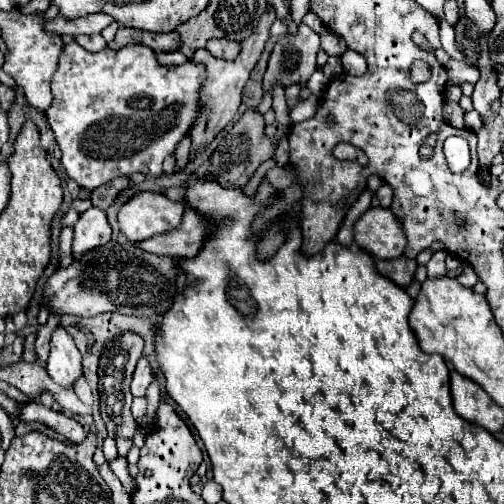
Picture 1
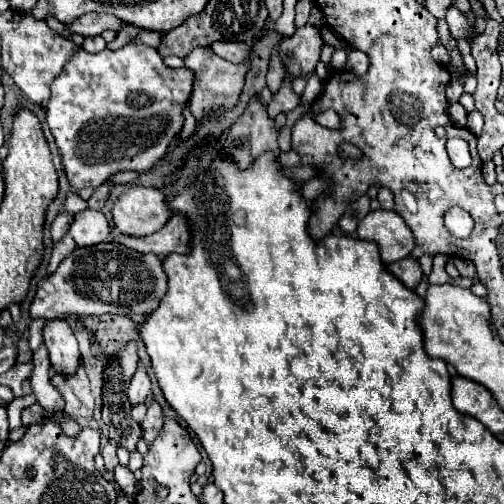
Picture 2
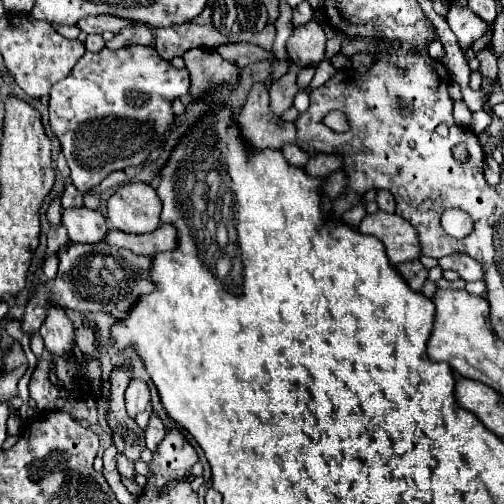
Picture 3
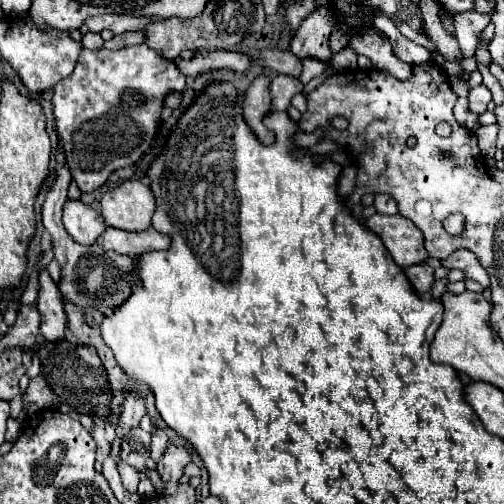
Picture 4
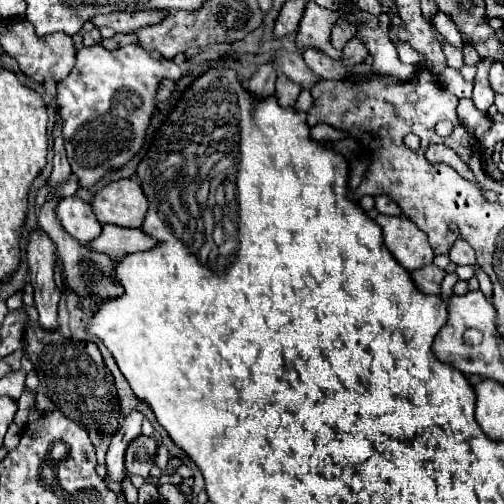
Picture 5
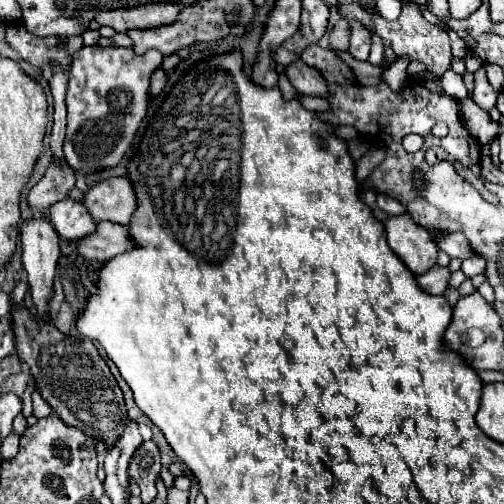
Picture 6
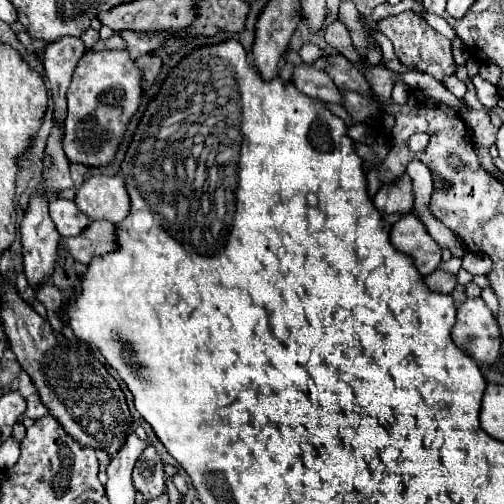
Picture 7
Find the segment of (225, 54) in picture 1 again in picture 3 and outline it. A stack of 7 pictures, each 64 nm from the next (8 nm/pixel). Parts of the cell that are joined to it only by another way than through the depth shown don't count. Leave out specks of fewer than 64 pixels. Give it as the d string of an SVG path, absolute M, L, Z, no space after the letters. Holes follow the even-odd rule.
M222 44L216 48L216 52L220 56L224 56L224 60L230 60L230 62L238 64L240 68L244 68L250 62L260 62L264 58L268 58L272 62L272 52L266 52L254 44Z

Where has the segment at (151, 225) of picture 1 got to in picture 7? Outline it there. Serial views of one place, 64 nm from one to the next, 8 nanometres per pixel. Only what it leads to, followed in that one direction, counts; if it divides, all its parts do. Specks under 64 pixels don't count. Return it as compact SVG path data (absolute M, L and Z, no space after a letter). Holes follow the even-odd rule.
M92 176L78 190L76 204L90 220L120 224L130 214L130 196L122 176Z

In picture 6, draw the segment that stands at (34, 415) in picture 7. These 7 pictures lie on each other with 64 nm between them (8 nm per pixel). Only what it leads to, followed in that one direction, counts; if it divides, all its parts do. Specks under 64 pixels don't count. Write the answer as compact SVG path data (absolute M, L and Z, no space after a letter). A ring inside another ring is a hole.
M38 390L32 393L32 405L33 405L33 415L37 418L43 418L48 416L52 412L52 408L49 404L42 398Z

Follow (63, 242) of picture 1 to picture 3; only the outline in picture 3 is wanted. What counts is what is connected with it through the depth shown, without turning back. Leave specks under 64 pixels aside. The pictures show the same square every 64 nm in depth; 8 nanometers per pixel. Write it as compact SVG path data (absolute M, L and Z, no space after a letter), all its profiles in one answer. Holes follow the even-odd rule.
M55 253L49 257L43 265L43 274L47 279L54 279L58 271L59 259Z

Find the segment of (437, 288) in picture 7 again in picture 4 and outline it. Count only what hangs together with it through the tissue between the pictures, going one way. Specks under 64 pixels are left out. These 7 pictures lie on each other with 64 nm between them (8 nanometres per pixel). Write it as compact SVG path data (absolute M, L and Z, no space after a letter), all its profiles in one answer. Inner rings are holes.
M414 264L404 268L404 274L408 276L410 284L418 290L418 292L428 292L430 286L434 284L434 268L430 268L428 264Z

